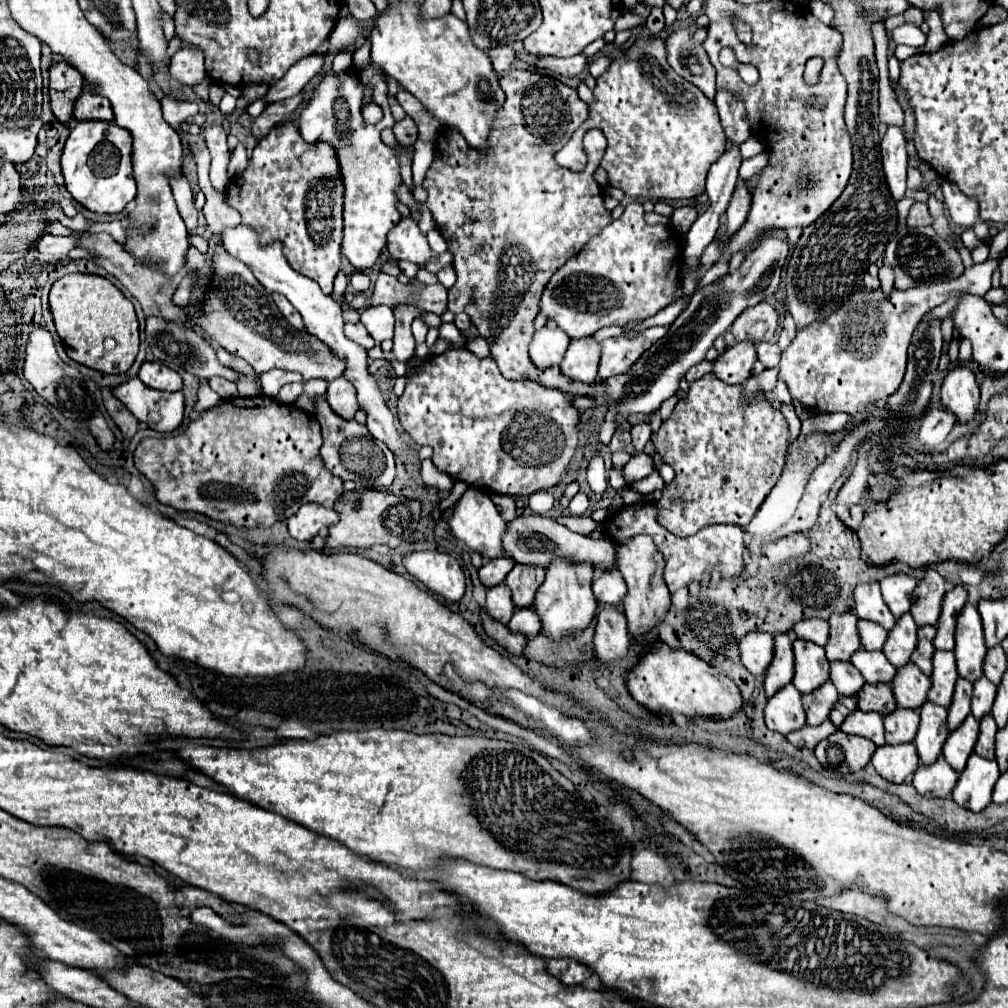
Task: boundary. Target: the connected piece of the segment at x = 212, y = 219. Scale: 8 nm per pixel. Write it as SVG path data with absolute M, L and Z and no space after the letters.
M196 149L196 163L198 163L198 185L202 193L206 195L206 205L202 213L211 232L216 235L216 241L220 243L220 231L222 227L232 227L240 223L240 213L228 205L226 193L220 193L212 187L208 179L208 167L210 167L210 155L204 149Z

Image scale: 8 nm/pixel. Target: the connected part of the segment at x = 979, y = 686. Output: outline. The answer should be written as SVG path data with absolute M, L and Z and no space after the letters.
M986 677L978 679L974 683L974 695L972 695L972 715L976 717L976 721L980 721L984 715L992 711L994 699L996 699L996 685Z

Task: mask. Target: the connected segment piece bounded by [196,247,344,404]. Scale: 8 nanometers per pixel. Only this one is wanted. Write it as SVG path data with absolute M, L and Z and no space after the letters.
M224 247L214 249L212 261L214 289L206 293L206 303L202 311L196 311L196 325L200 325L212 337L214 345L224 347L226 351L246 359L258 373L270 371L274 367L300 373L302 382L284 385L276 396L278 402L291 404L296 400L302 394L304 381L318 378L330 382L343 375L344 363L336 359L330 349L316 337L308 335L306 331L294 331L280 315L278 307L272 301L272 295L264 291L264 287L254 279L252 271L244 263L228 255Z

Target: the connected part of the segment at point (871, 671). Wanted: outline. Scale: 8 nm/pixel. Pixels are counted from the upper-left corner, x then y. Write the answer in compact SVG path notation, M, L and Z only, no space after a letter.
M858 649L856 655L852 655L850 663L862 673L866 683L878 685L878 683L892 683L896 675L896 667L886 659L882 651L866 651Z

